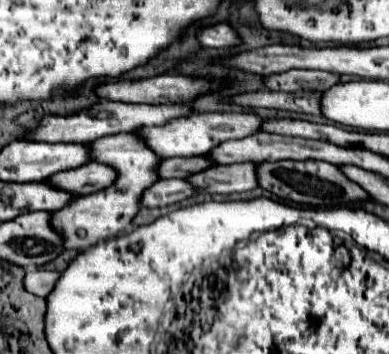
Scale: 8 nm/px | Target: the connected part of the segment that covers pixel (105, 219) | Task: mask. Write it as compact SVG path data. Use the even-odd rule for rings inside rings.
M119 133L97 139L91 143L91 157L93 161L115 167L119 171L119 179L103 191L75 197L67 207L53 213L53 227L61 233L65 249L87 249L103 239L113 239L141 209L139 199L143 191L151 187L151 183L159 181L159 175L155 175L155 163L161 163L161 159L135 133Z

